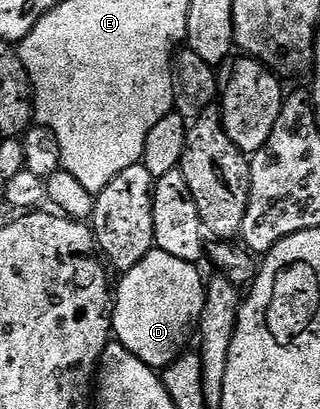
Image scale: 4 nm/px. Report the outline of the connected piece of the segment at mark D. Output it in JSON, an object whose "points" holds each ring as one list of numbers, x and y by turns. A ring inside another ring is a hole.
{"points":[[153,248,142,258,134,268,121,275,118,290,114,292,114,303,110,310,110,326,115,341,123,344,128,352,138,356,138,360,147,362,151,370,163,371,165,366,185,353,189,330,195,329,205,307,205,292,207,285,204,276,195,263,178,259,168,252]]}

